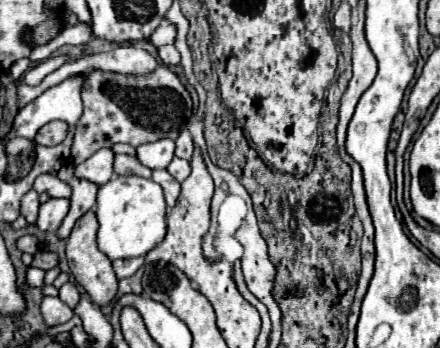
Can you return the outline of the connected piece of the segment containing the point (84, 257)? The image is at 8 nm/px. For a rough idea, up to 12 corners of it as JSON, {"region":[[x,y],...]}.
{"region":[[94,210],[68,236],[66,258],[94,304],[116,296],[112,260],[96,246]]}

